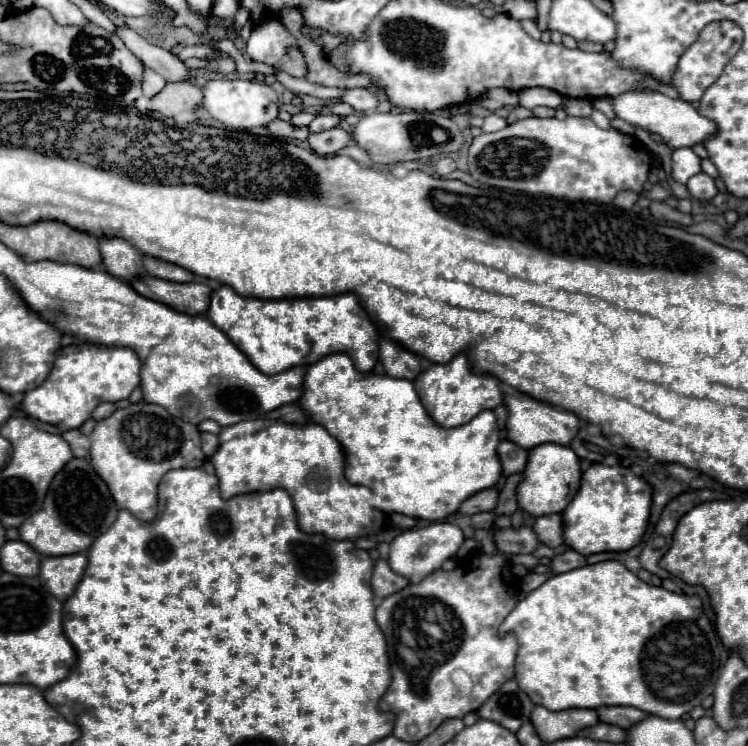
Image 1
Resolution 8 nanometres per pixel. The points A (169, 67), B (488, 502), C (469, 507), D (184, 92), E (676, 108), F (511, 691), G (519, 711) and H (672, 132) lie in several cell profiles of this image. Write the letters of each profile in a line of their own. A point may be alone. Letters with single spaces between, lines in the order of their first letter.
A
B C
D
E H
F G

